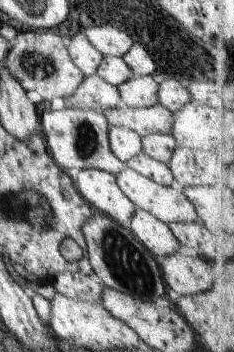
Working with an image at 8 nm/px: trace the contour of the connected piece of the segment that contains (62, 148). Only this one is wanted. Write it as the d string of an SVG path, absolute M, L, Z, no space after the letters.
M57 104L41 116L39 124L51 156L66 172L72 169L101 169L116 175L126 166L111 150L108 120L99 111L67 108Z

